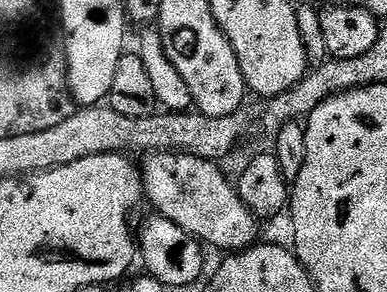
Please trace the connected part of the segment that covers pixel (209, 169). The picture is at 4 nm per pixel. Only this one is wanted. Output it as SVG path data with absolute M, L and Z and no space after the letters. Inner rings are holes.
M149 153L142 158L141 176L146 200L158 216L177 223L190 237L215 249L242 251L256 244L260 222L239 198L238 188L213 161L188 153Z

